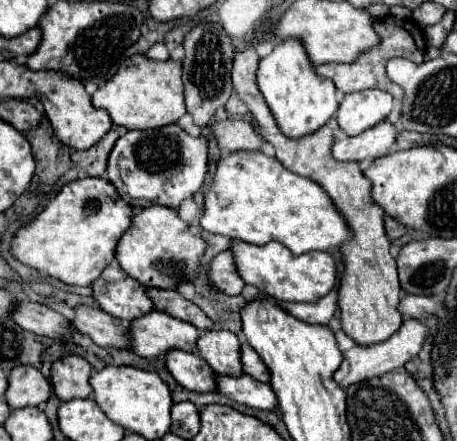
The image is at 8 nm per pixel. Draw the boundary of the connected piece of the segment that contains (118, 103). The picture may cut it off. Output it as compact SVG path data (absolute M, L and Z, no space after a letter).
M133 55L121 63L117 73L93 93L93 107L105 109L111 121L125 129L159 129L185 115L181 61L151 61Z

